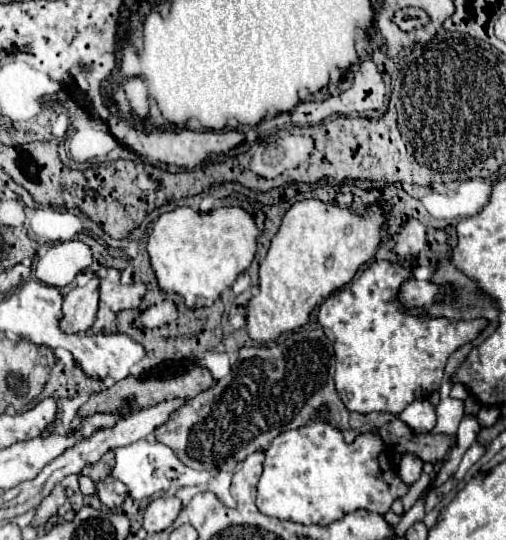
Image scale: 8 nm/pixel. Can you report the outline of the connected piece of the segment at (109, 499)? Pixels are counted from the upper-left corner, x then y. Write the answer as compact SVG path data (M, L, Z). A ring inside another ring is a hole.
M108 475L102 481L96 481L96 493L98 493L100 501L106 507L110 507L110 509L120 509L124 499L126 499L126 487L124 487L124 483L114 479L112 475Z

